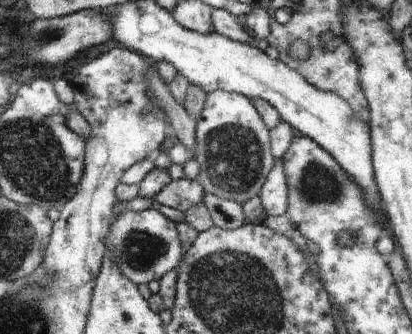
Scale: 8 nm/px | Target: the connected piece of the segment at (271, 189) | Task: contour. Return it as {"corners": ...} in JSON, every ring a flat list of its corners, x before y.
{"corners":[[275,160,258,195,266,216,287,214,288,185,283,161]]}

